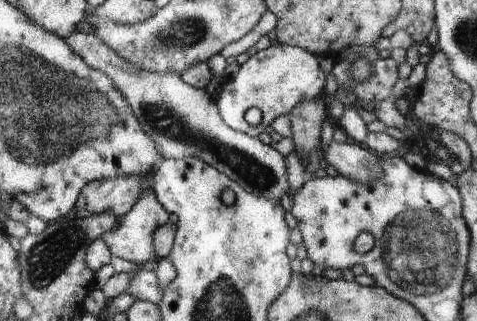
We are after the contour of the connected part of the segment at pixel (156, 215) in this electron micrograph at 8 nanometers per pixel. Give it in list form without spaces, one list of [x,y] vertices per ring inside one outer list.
[[[147,188],[141,198],[133,205],[133,208],[118,221],[115,232],[108,233],[101,237],[114,258],[120,258],[134,263],[139,268],[147,265],[149,261],[155,261],[158,256],[153,246],[153,234],[161,226],[165,226],[170,221],[170,214],[161,206],[156,199],[154,191]]]

